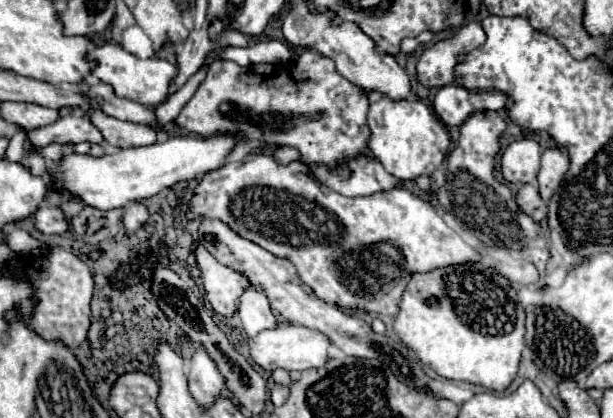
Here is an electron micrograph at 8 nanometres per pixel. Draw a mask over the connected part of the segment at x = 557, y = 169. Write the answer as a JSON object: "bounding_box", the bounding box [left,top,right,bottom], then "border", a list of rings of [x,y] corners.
{"bounding_box":[537,148,569,202],"border":[[[547,148],[541,154],[541,170],[537,174],[537,182],[539,182],[539,194],[541,194],[541,198],[545,202],[559,188],[565,172],[567,172],[567,168],[569,168],[569,158],[567,158],[565,152]]]}

